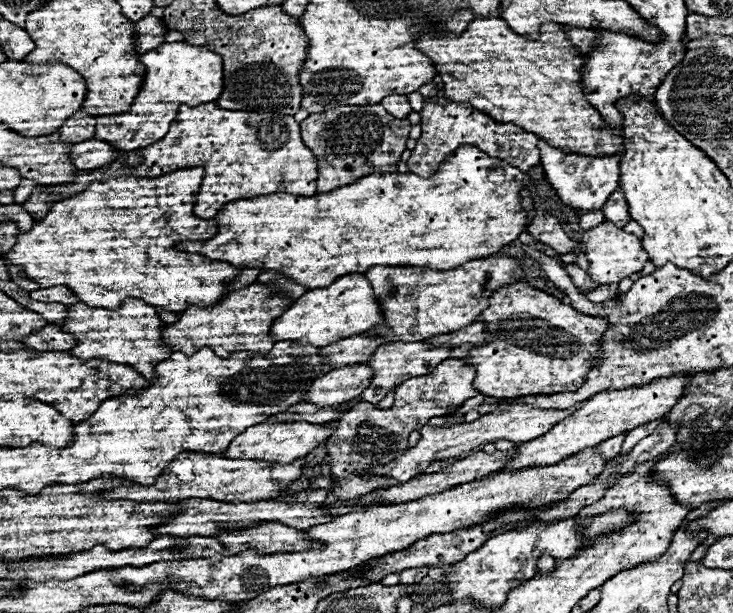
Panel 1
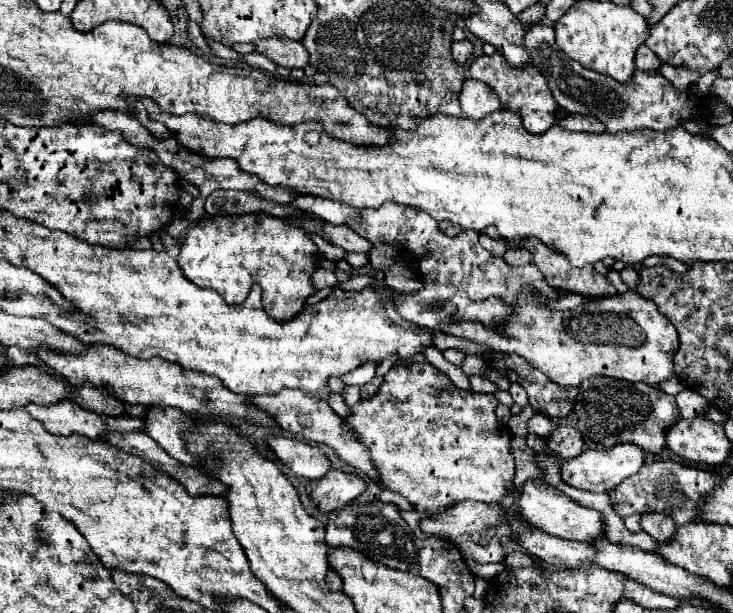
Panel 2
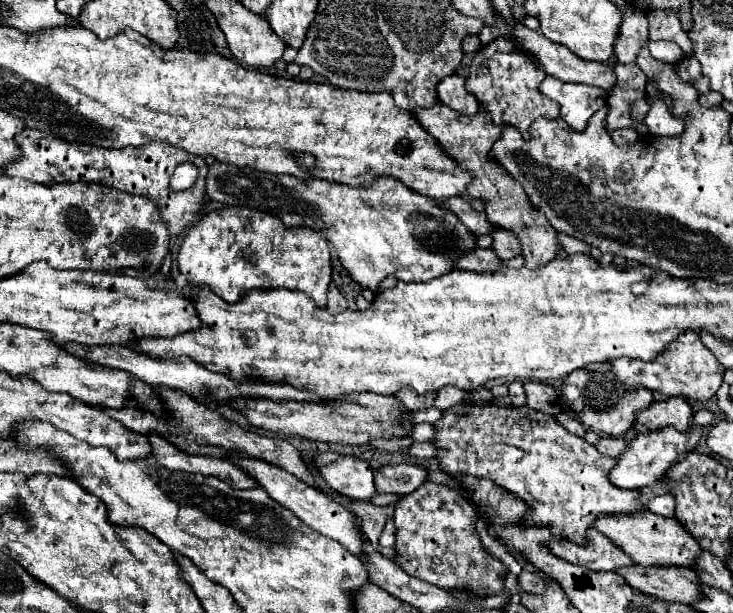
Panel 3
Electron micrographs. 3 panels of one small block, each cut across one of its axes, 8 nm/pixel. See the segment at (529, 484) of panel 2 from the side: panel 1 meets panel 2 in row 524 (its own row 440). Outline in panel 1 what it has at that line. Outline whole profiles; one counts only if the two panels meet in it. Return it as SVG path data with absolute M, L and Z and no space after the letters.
M678 374L678 376L670 376L670 378L660 378L656 382L648 382L646 386L630 386L630 388L622 388L622 390L604 390L604 392L592 396L570 418L566 418L564 422L558 422L548 434L544 434L544 438L536 438L536 440L526 442L526 444L522 442L520 454L516 454L516 458L512 458L512 462L504 470L516 472L516 470L524 470L530 466L556 464L556 462L572 456L572 454L578 454L584 448L598 446L606 438L626 434L630 430L634 430L636 426L664 418L672 410L672 406L680 400L680 396L684 394L684 388L688 386L692 376L694 374Z

